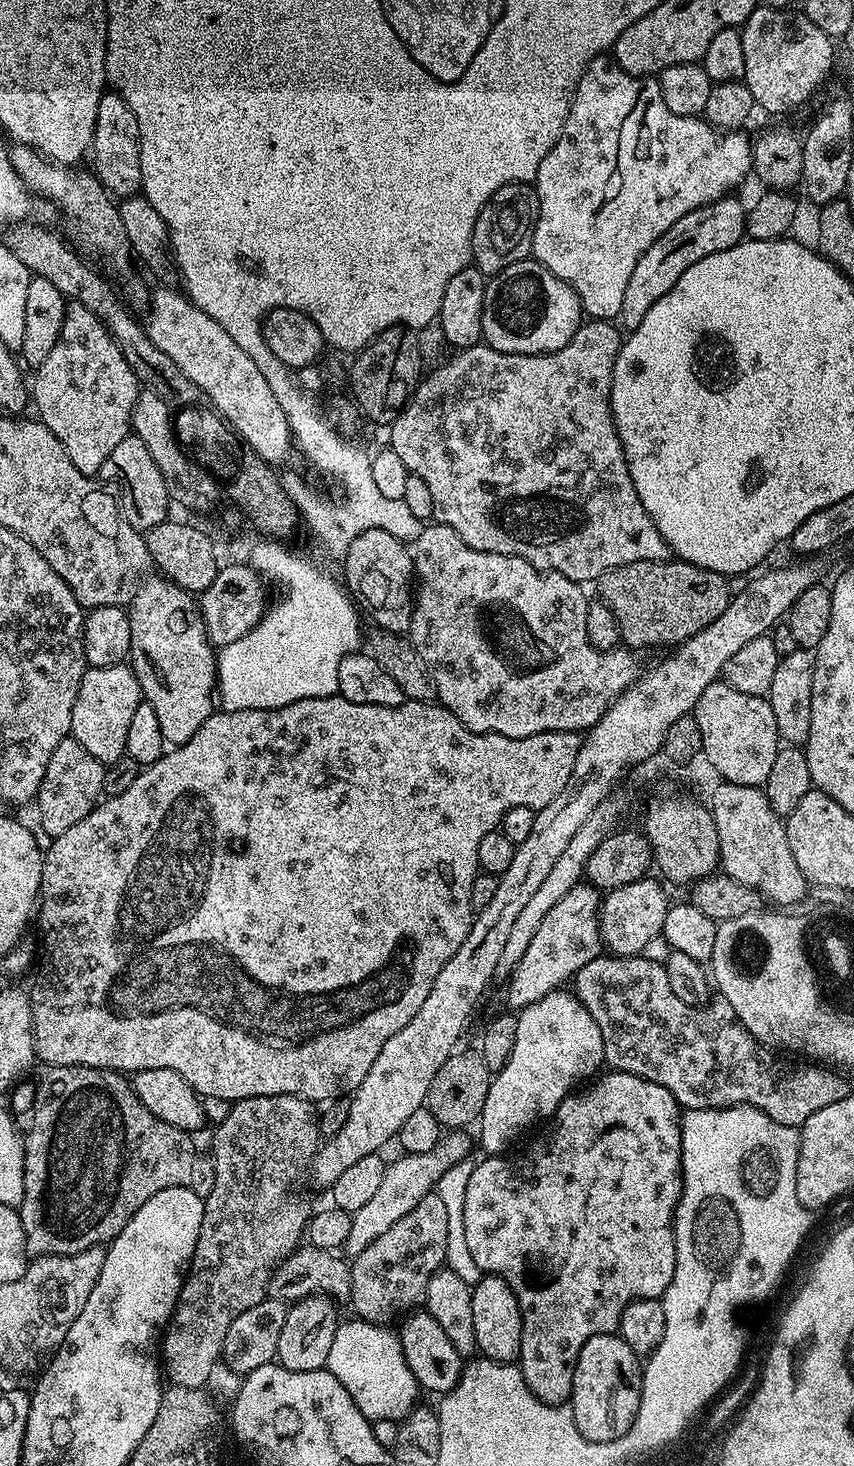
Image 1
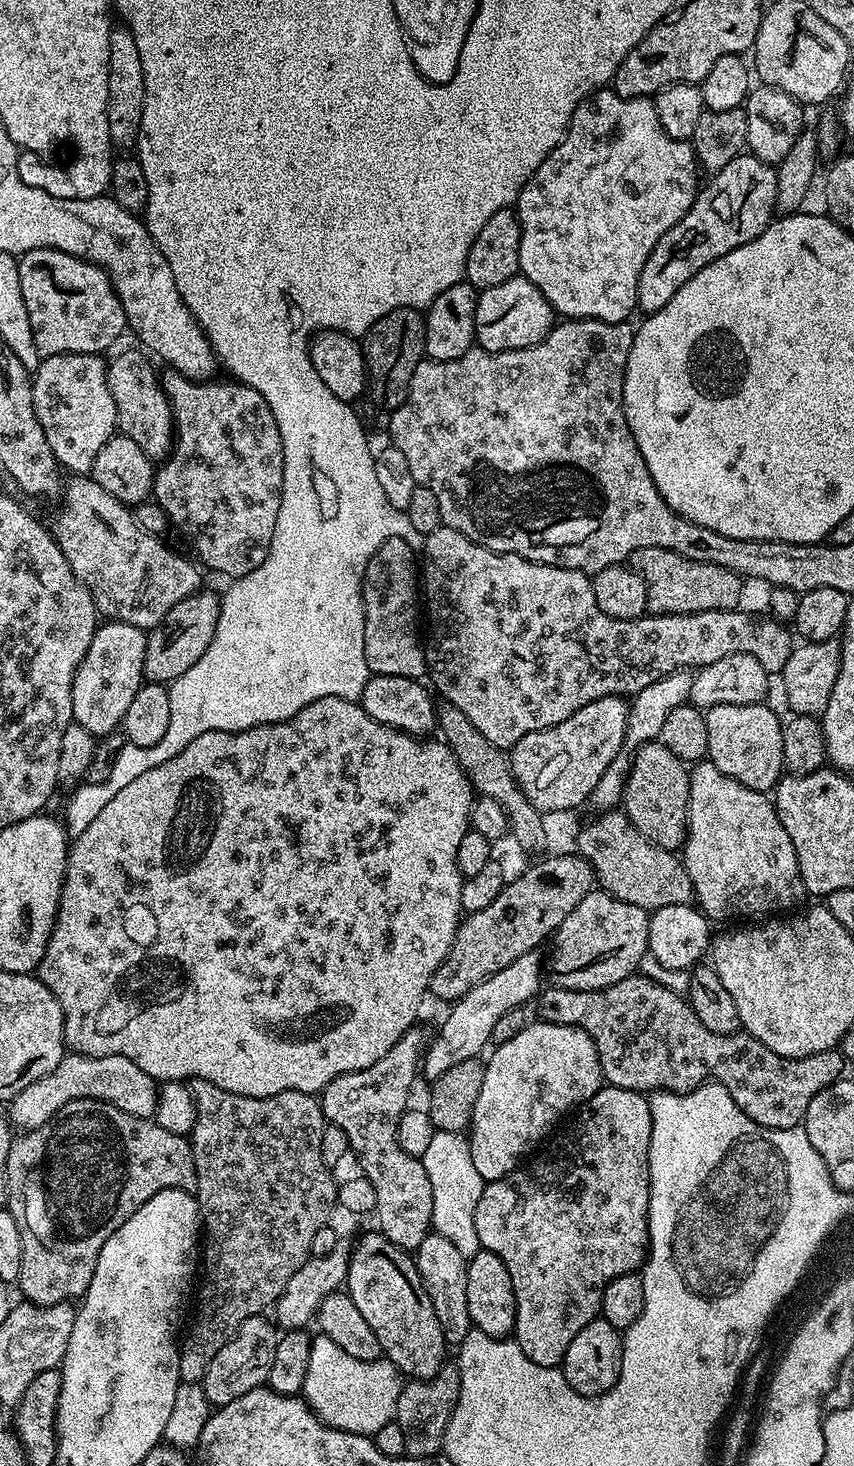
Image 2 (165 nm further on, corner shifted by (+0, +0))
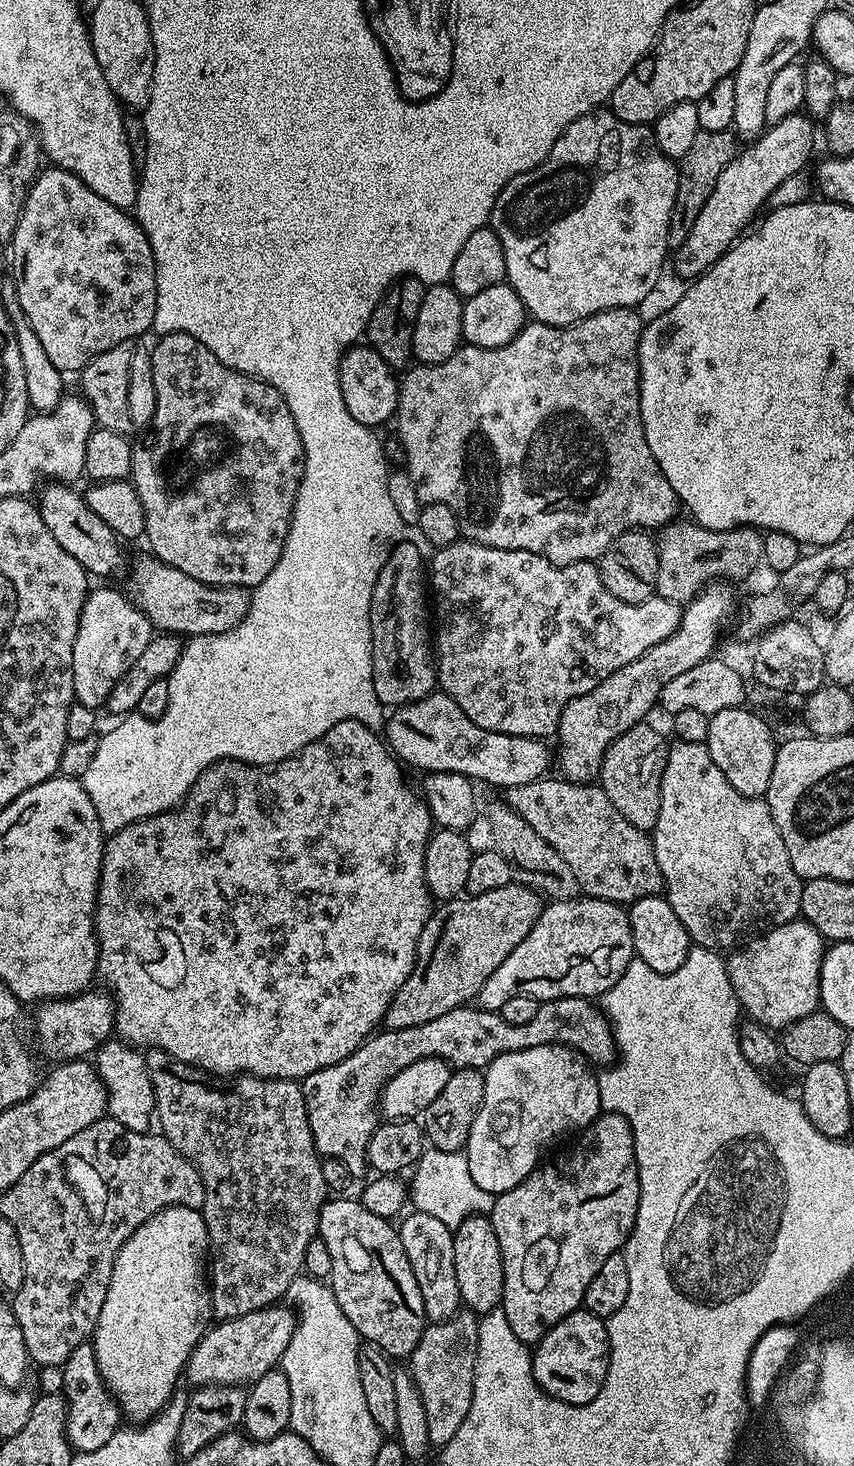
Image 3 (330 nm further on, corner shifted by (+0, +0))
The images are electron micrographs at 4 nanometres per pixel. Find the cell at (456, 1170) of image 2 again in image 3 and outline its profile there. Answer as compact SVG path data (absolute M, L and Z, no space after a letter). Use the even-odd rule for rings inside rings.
M434 1147L425 1149L416 1162L408 1194L413 1209L431 1214L448 1228L456 1229L468 1217L491 1213L495 1196L482 1187L470 1175L467 1153L438 1151Z

